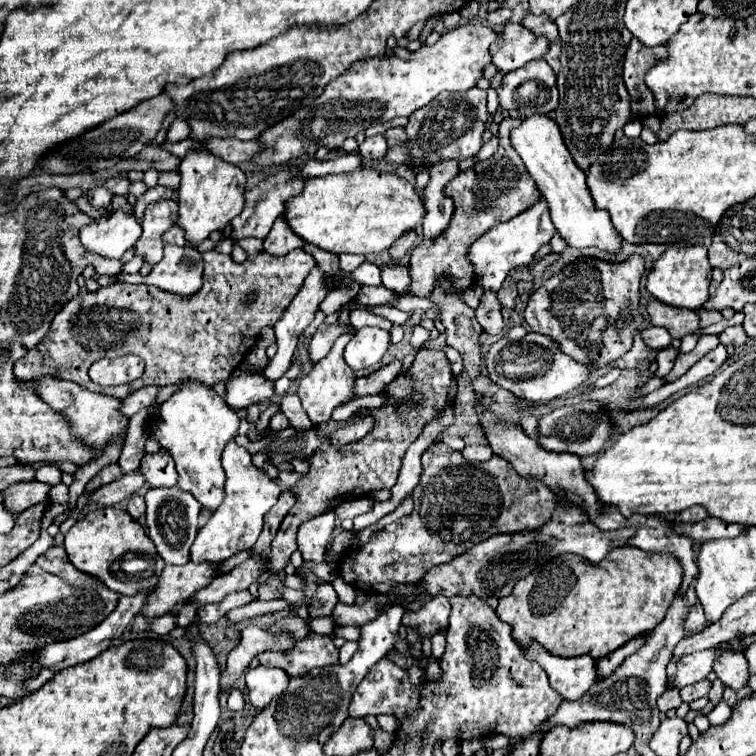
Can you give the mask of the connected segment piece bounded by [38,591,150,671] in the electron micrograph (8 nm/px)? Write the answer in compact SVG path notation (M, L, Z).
M142 591L140 595L134 595L134 597L122 595L120 601L118 601L118 607L116 607L98 627L94 627L92 631L88 631L88 633L84 633L84 635L78 635L78 637L74 637L74 639L66 639L66 641L60 641L60 643L52 643L52 645L42 647L42 649L40 649L40 659L38 659L40 667L52 667L54 671L62 671L62 669L66 669L66 667L72 667L72 665L76 665L76 663L90 661L92 657L100 655L102 651L106 651L106 649L110 647L110 643L112 643L114 639L118 639L118 637L124 633L124 629L132 623L132 617L142 611L148 595L150 595L150 591Z

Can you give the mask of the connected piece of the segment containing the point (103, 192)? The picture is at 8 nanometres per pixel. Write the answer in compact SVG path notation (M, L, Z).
M94 187L88 191L88 203L96 209L100 209L102 205L108 205L112 199L112 193L108 189L102 189L102 187Z

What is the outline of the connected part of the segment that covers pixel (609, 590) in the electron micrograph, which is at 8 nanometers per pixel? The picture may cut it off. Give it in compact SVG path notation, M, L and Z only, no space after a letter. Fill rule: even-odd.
M634 546L614 548L596 565L578 555L564 553L536 567L526 579L516 583L512 593L500 599L496 615L512 627L512 635L522 647L528 647L530 641L538 641L558 657L590 655L594 659L600 659L616 651L636 635L644 635L644 631L650 633L664 619L682 583L682 577L682 567L680 563L676 563L674 555L649 554Z

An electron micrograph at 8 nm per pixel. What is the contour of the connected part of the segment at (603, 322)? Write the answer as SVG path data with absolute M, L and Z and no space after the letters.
M630 255L630 259L622 263L610 263L602 259L576 259L568 263L560 273L552 275L544 281L540 289L536 289L526 305L524 319L532 331L550 335L562 347L562 351L584 365L604 367L618 357L622 357L634 341L634 333L644 327L644 307L640 307L640 277L644 273L644 259L640 255Z

